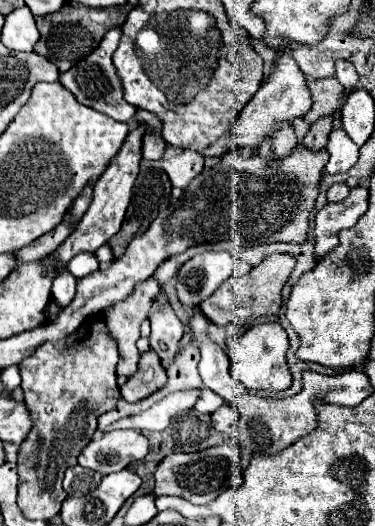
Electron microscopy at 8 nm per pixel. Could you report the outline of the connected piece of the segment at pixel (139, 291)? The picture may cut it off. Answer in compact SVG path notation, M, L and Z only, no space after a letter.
M148 278L148 280L140 282L140 284L136 284L136 288L134 288L132 296L128 296L128 300L122 300L120 304L114 304L112 308L108 308L108 312L104 312L104 322L106 322L106 328L108 328L108 336L116 342L118 352L120 352L120 362L116 366L116 374L120 378L130 378L138 370L140 352L136 348L136 340L140 338L140 324L148 318L156 292L160 292L158 282Z

